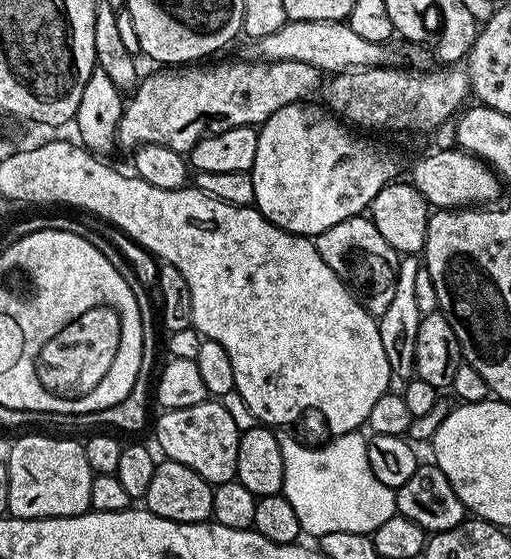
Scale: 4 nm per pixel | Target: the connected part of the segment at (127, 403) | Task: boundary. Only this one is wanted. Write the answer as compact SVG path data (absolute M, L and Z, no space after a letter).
M121 257L115 259L115 268L121 273L121 277L125 277L125 281L129 281L129 289L133 289L133 293L137 297L137 305L141 313L141 329L143 330L143 360L141 361L141 369L137 369L137 381L133 381L133 389L129 389L127 396L117 405L113 405L109 409L101 409L94 411L88 415L53 415L46 416L47 423L59 433L67 433L70 427L91 427L87 429L110 429L112 432L119 431L139 431L147 423L147 406L153 403L153 373L151 370L155 367L155 358L159 355L159 331L160 324L157 322L157 307L153 302L153 295L147 292L147 287L143 284L143 279L137 272L131 268L131 263L127 259Z

